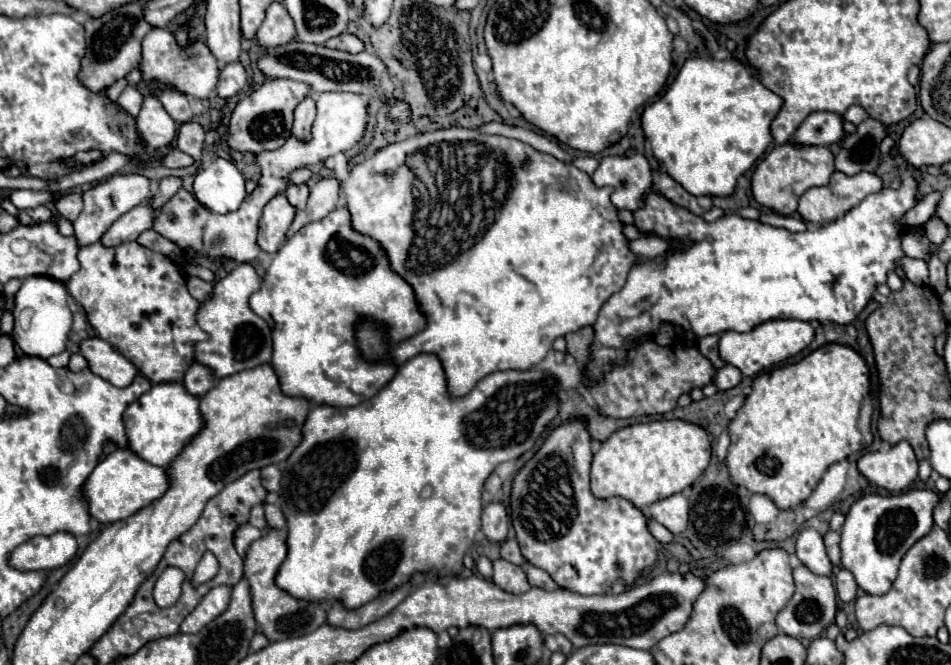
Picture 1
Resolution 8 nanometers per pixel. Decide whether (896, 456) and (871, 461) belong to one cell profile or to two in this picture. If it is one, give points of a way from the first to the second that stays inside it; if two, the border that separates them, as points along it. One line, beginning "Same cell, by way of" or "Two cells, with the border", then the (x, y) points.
Same cell, by way of (883, 459)

